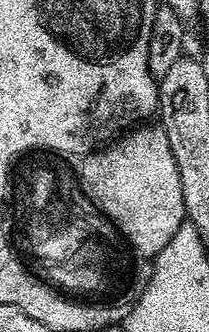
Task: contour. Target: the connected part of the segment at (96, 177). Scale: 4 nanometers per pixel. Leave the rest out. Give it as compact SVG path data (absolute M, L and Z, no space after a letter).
M149 126L134 127L108 146L90 152L84 182L85 188L121 224L137 248L157 256L159 250L175 238L175 230L186 223L185 207L183 186L179 186L179 166L175 166L171 142L167 142L167 134L160 126L145 127Z

